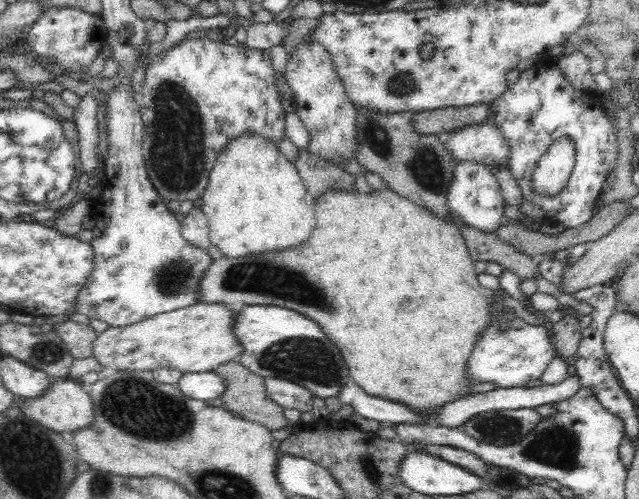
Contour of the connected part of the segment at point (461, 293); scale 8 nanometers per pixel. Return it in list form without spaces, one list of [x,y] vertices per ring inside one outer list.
[[[329,191],[314,202],[314,216],[317,219],[313,235],[309,243],[303,243],[303,247],[295,247],[291,251],[279,251],[279,253],[261,253],[261,255],[250,255],[246,258],[227,258],[223,256],[217,261],[212,261],[211,265],[204,271],[203,277],[199,279],[199,295],[197,302],[214,303],[265,303],[265,305],[277,305],[277,307],[287,307],[291,311],[299,311],[301,315],[309,317],[315,321],[321,331],[327,335],[327,339],[343,353],[343,362],[349,369],[349,378],[355,382],[366,395],[377,397],[390,403],[399,403],[416,415],[422,415],[429,421],[437,411],[449,403],[455,403],[459,399],[469,397],[468,389],[476,382],[465,377],[465,367],[476,346],[478,339],[482,336],[484,329],[493,321],[492,308],[490,306],[489,295],[492,290],[484,288],[477,281],[477,275],[473,272],[474,259],[469,255],[469,250],[463,242],[463,236],[459,234],[461,227],[457,227],[451,222],[445,222],[431,212],[413,204],[413,202],[399,196],[393,191],[380,193],[376,191],[373,195],[363,195],[363,193],[346,193],[345,191]]]

